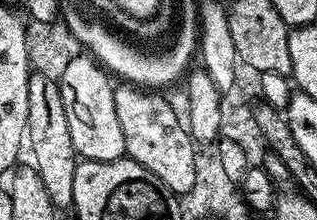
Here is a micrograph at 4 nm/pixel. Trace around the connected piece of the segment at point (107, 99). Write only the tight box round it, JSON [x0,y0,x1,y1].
[58,53,125,161]

